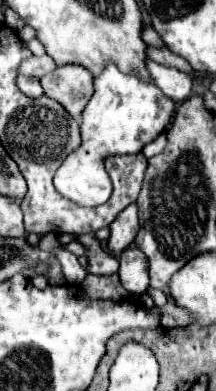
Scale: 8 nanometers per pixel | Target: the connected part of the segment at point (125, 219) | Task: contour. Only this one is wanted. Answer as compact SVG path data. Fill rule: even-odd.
M130 204L110 224L110 238L108 238L110 250L120 254L126 246L130 246L134 242L136 230L138 230L138 208L136 208L136 204Z

